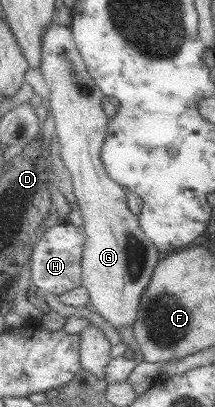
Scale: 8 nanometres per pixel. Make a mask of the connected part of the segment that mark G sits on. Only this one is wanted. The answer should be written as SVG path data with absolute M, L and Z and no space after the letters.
M57 19L51 20L47 30L41 36L42 64L40 72L50 89L50 110L56 126L56 137L60 144L61 160L71 174L76 202L81 209L84 232L87 236L83 247L82 285L89 291L90 304L96 308L109 324L118 331L121 328L132 327L137 320L137 310L141 296L153 276L154 268L159 262L159 250L153 241L143 232L140 220L129 209L126 189L114 182L105 165L101 161L101 146L107 138L107 124L109 118L103 109L103 98L106 95L96 86L95 80L89 75L87 65L74 42L72 30L69 26L59 25Z

